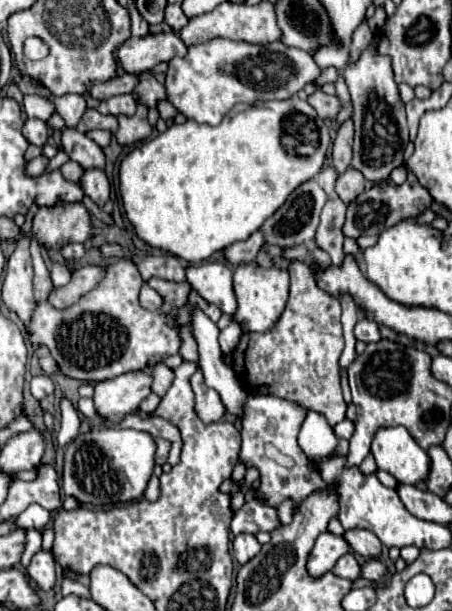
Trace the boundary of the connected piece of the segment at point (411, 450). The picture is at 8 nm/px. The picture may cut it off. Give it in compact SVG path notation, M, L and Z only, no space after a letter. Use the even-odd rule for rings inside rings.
M405 427L377 429L371 443L371 453L377 459L377 467L391 473L401 483L415 485L425 481L429 475L429 457L413 441Z

